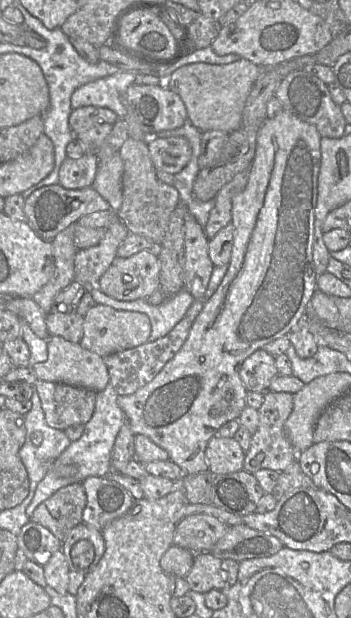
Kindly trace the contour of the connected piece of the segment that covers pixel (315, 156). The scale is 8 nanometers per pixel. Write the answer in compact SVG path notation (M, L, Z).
M286 109L274 118L267 118L262 123L257 132L255 155L248 169L248 183L245 189L232 200L231 225L234 227L234 241L228 269L222 282L216 292L204 301L203 309L194 320L188 338L181 349L165 364L158 375L132 395L118 397L118 404L124 412L126 421L130 424L132 431L135 434L147 436L158 446L165 449L169 453L169 460L177 464L185 476L208 471L205 451L209 440L217 435L218 430L225 423L231 420L238 420L243 409L247 406L246 396L248 390L239 375L242 363L255 351L263 349L267 344L280 337L287 336L291 331L300 327L302 320L305 318L307 304L317 289L318 275L313 265L313 242L317 183L321 166L320 140L321 136L314 125L302 121Z

